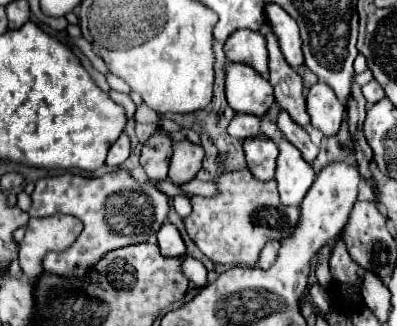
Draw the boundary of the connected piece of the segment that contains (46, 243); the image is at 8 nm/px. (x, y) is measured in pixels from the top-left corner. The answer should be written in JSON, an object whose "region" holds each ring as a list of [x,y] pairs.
{"region":[[[51,215],[51,217],[43,217],[43,219],[35,219],[35,217],[29,219],[27,233],[25,233],[23,241],[19,243],[19,265],[21,265],[21,271],[29,277],[29,283],[35,285],[37,277],[43,273],[43,263],[41,263],[43,257],[49,251],[67,249],[81,233],[81,227],[83,227],[83,223],[71,215]]]}

